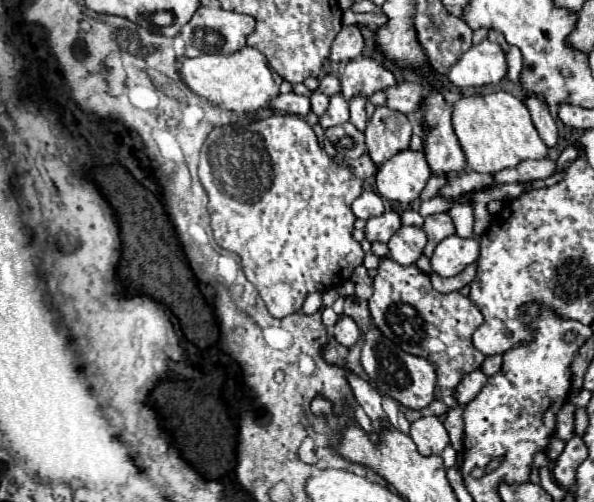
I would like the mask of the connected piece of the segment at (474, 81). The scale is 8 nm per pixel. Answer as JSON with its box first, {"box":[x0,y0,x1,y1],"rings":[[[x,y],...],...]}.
{"box":[447,39,507,87],"rings":[[[489,39],[481,41],[479,45],[473,45],[461,57],[461,61],[457,61],[457,65],[453,65],[447,73],[449,81],[455,87],[483,87],[483,85],[491,85],[491,83],[497,85],[505,75],[507,75],[507,55],[499,43],[491,43]]]}

